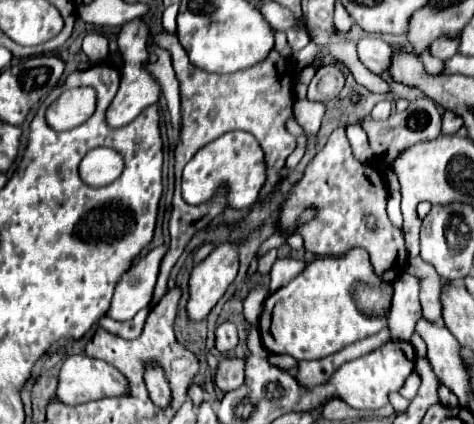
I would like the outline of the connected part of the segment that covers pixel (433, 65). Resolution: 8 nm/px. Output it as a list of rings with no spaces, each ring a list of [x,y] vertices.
[[[424,50],[424,52],[420,54],[420,58],[422,58],[424,66],[428,68],[428,72],[432,72],[432,74],[440,72],[440,68],[442,68],[442,60],[438,60],[436,56],[432,56],[432,54],[430,54],[430,50]]]

